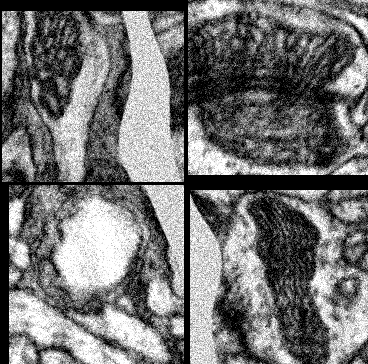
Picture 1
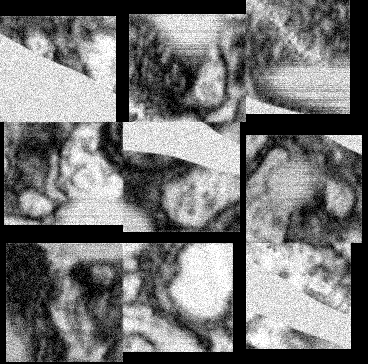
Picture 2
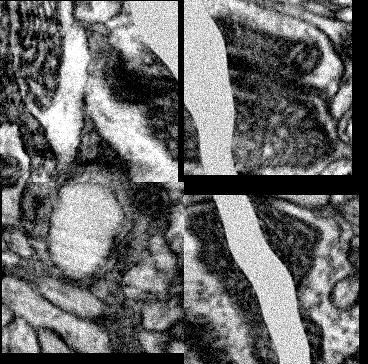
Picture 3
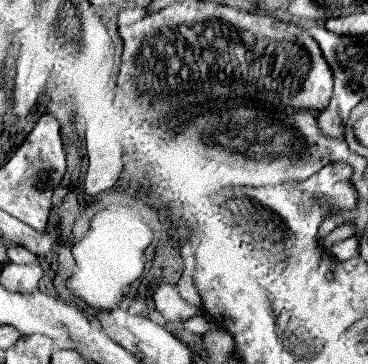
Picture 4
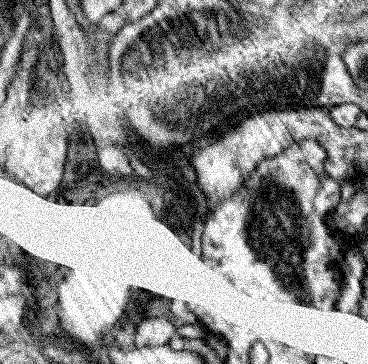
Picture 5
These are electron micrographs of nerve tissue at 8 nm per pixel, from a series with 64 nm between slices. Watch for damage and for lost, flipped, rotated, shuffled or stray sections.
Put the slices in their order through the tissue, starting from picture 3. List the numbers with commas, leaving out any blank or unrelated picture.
3, 1, 4, 2, 5

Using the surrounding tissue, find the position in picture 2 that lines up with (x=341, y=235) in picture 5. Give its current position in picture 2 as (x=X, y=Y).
(x=81, y=288)

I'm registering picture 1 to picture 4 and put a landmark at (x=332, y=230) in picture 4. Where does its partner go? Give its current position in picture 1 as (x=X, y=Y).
(x=355, y=240)

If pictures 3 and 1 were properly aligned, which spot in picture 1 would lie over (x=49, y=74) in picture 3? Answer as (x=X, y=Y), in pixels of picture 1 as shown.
(x=65, y=81)

